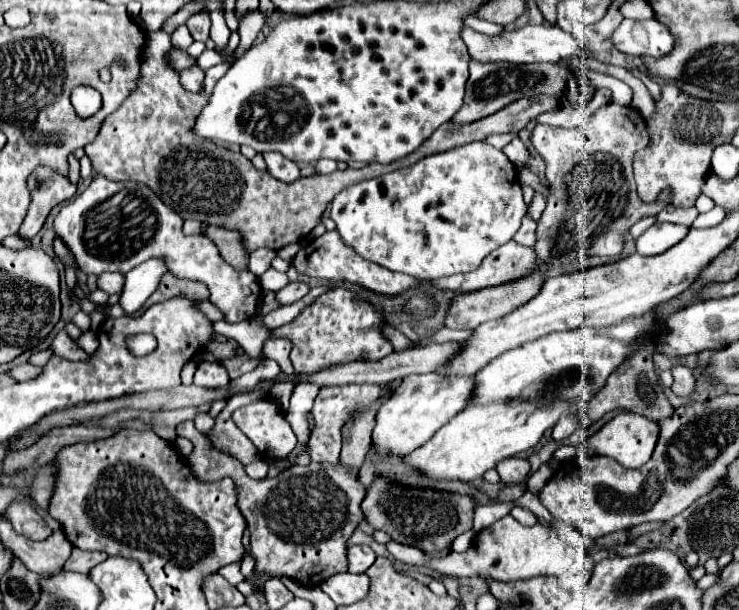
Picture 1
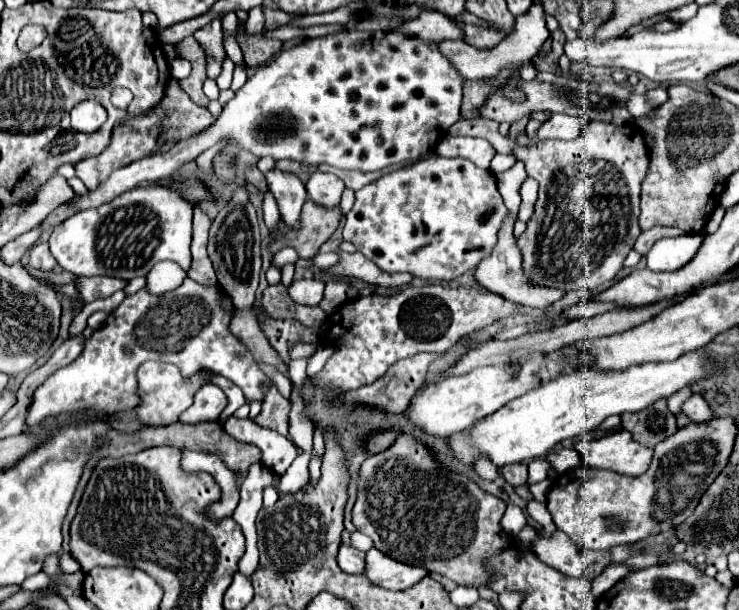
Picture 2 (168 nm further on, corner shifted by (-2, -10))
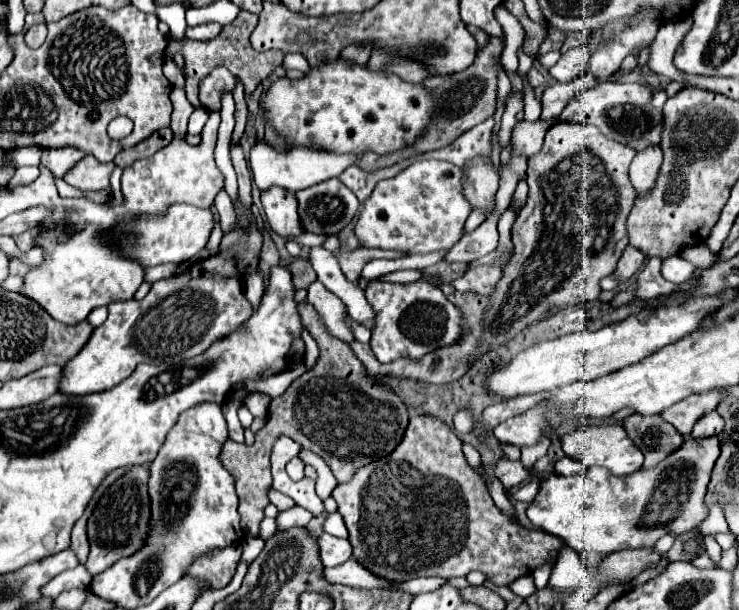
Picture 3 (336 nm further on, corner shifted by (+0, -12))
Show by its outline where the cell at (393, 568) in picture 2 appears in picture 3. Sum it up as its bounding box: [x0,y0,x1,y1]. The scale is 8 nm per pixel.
[322,558,394,588]

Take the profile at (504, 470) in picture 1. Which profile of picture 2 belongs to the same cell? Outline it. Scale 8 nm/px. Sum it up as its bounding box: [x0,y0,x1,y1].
[502,464,528,486]

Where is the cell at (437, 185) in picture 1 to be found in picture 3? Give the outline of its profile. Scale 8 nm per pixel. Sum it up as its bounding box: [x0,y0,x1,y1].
[354,160,470,254]

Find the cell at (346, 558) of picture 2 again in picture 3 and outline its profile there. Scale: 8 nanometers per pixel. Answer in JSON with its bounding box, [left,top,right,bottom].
[316,534,352,568]

